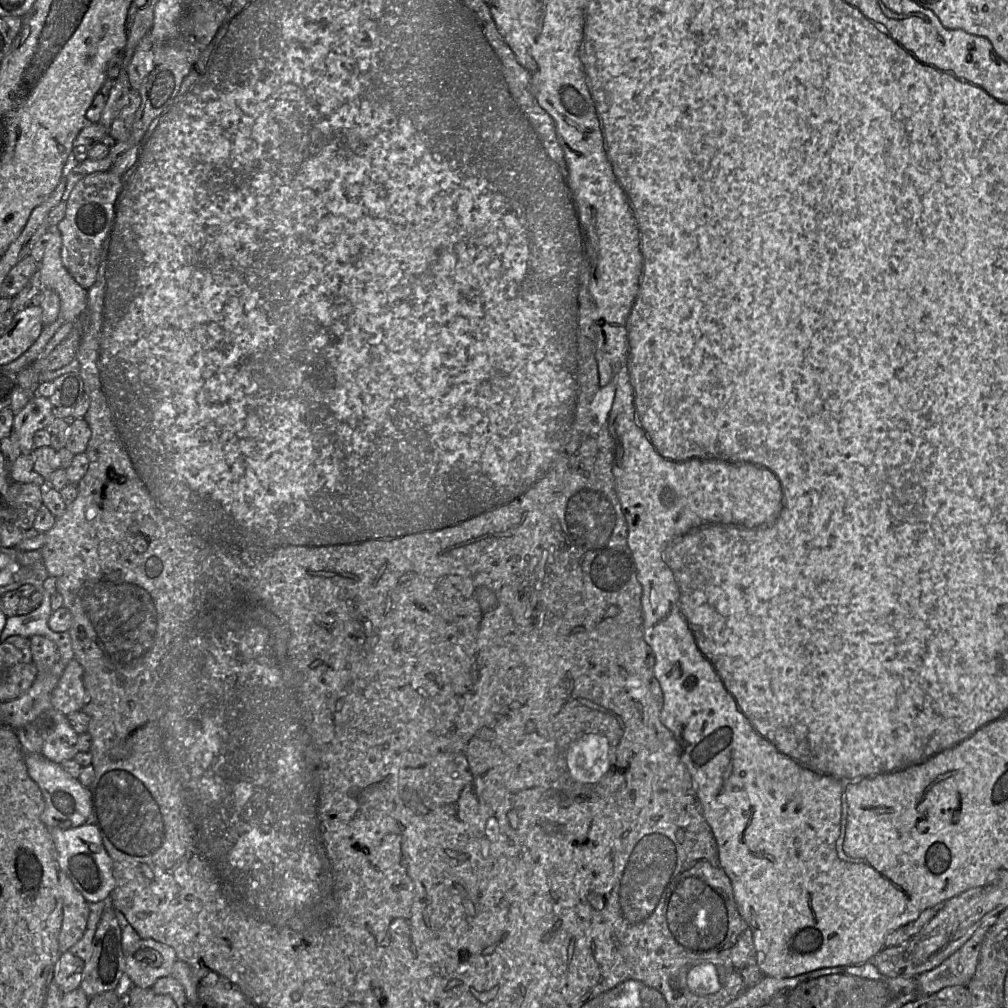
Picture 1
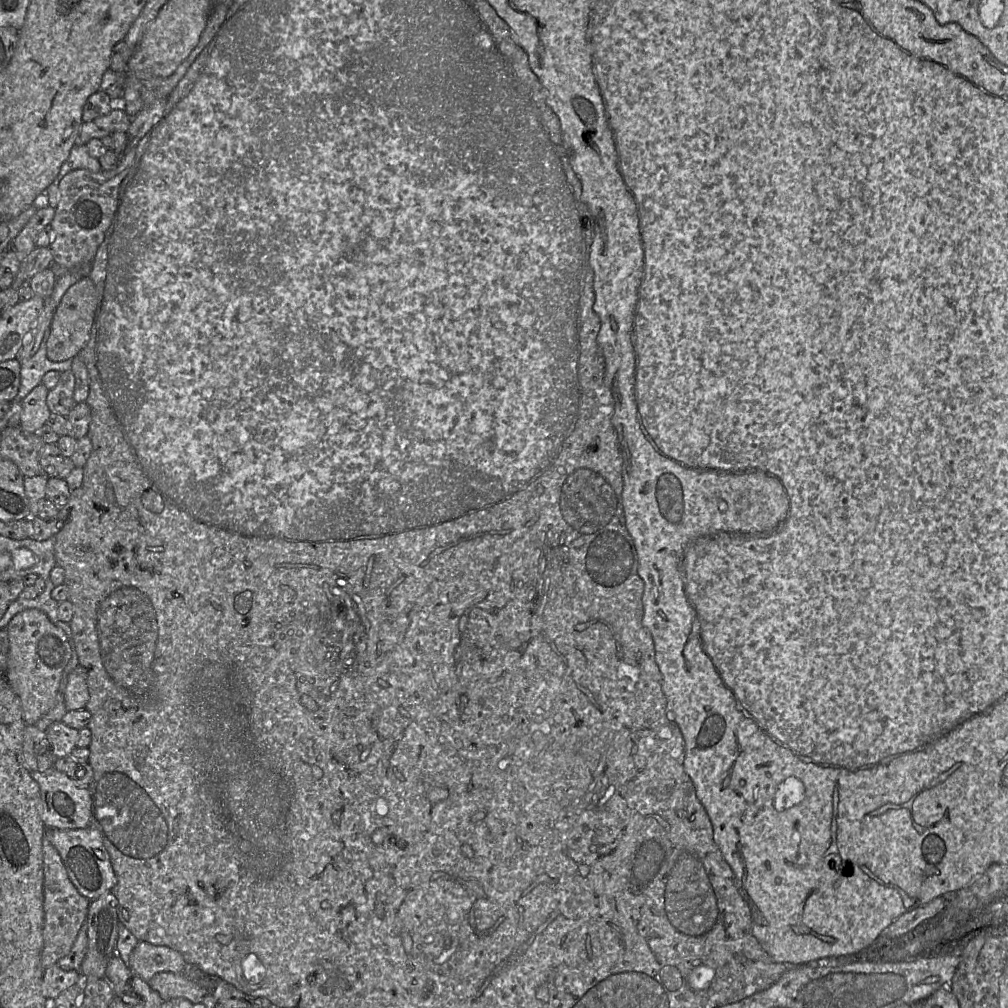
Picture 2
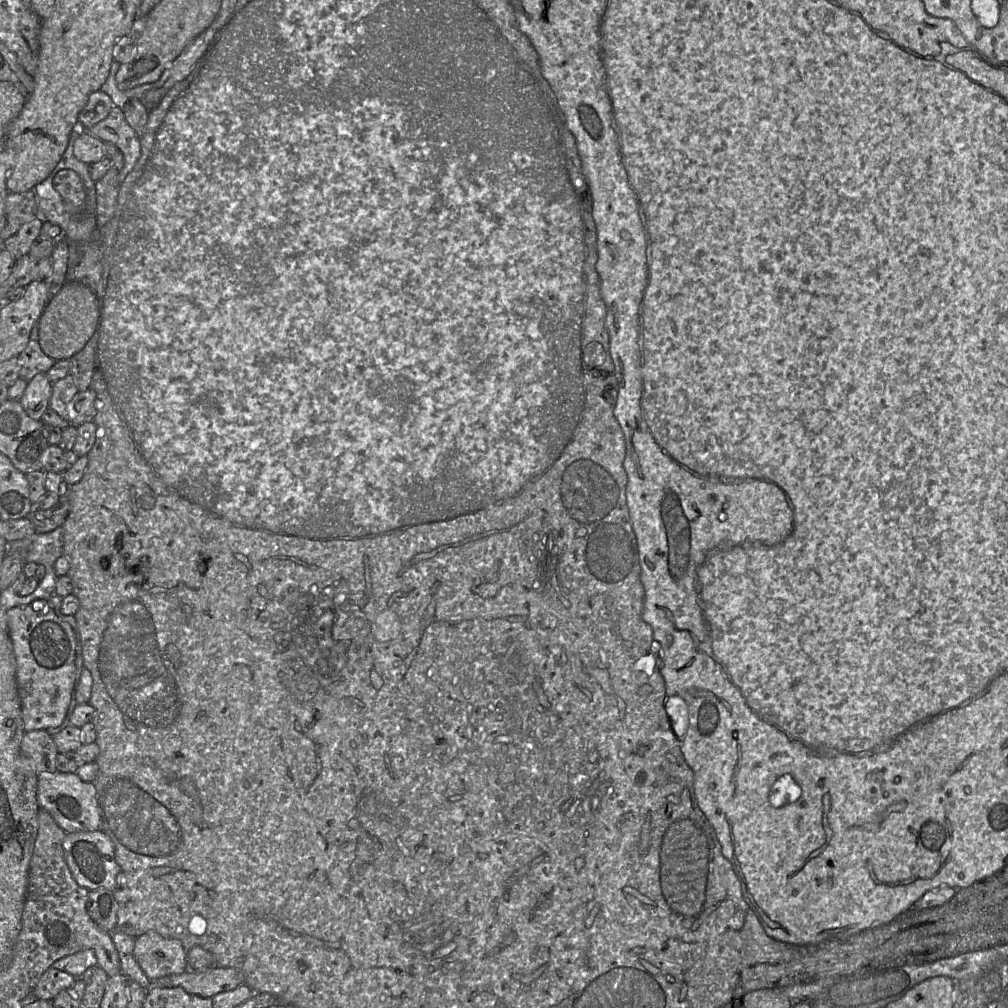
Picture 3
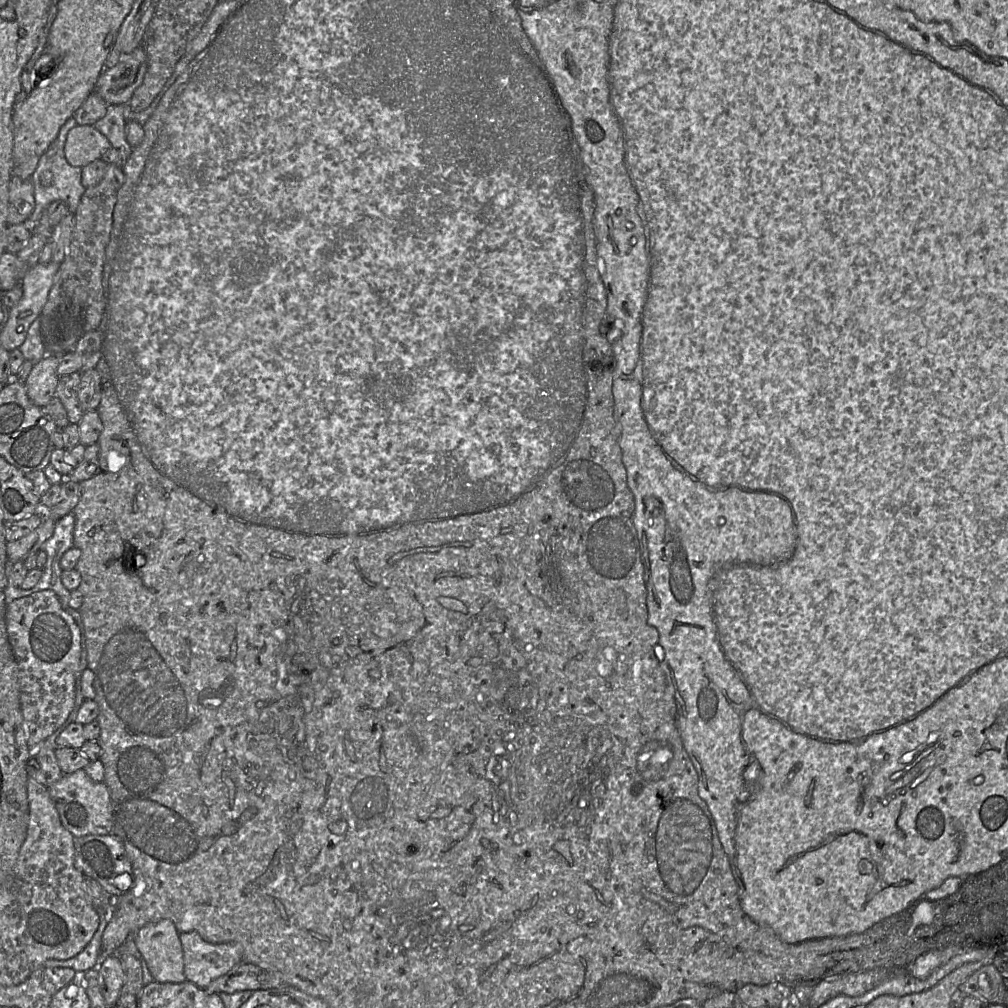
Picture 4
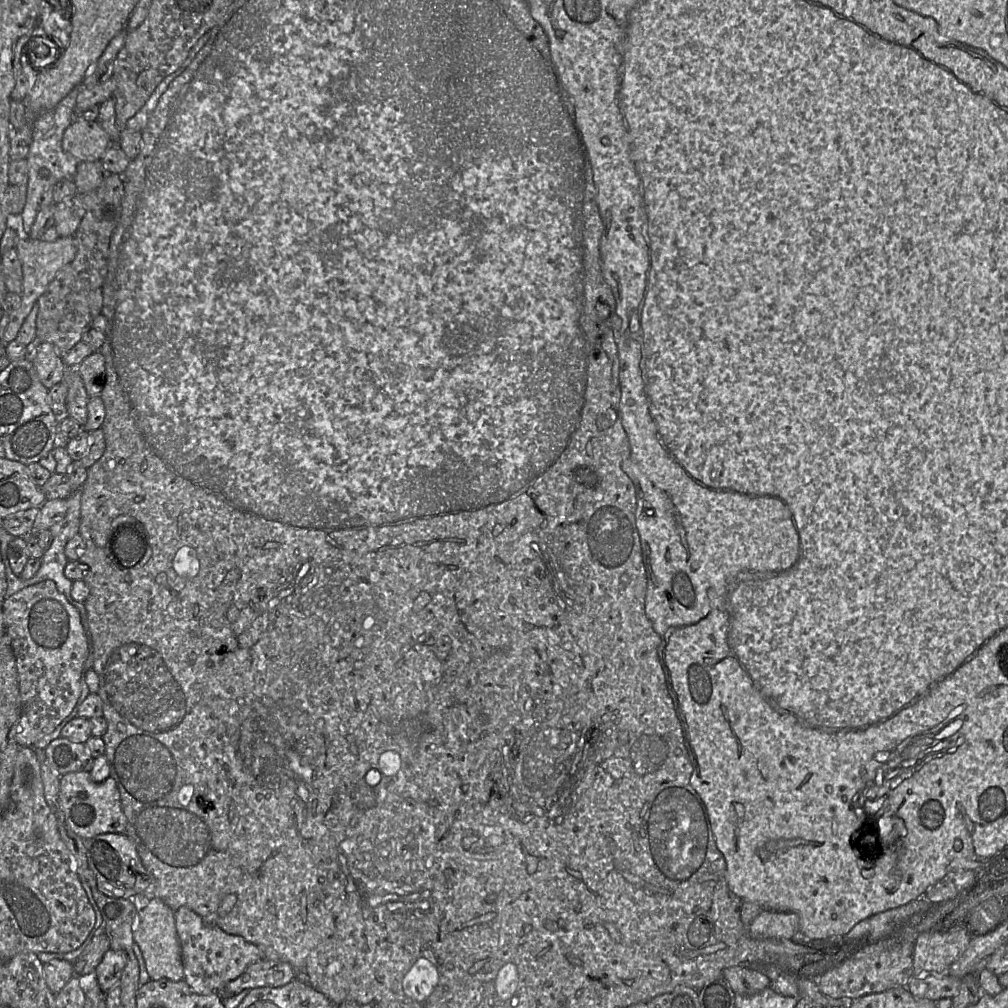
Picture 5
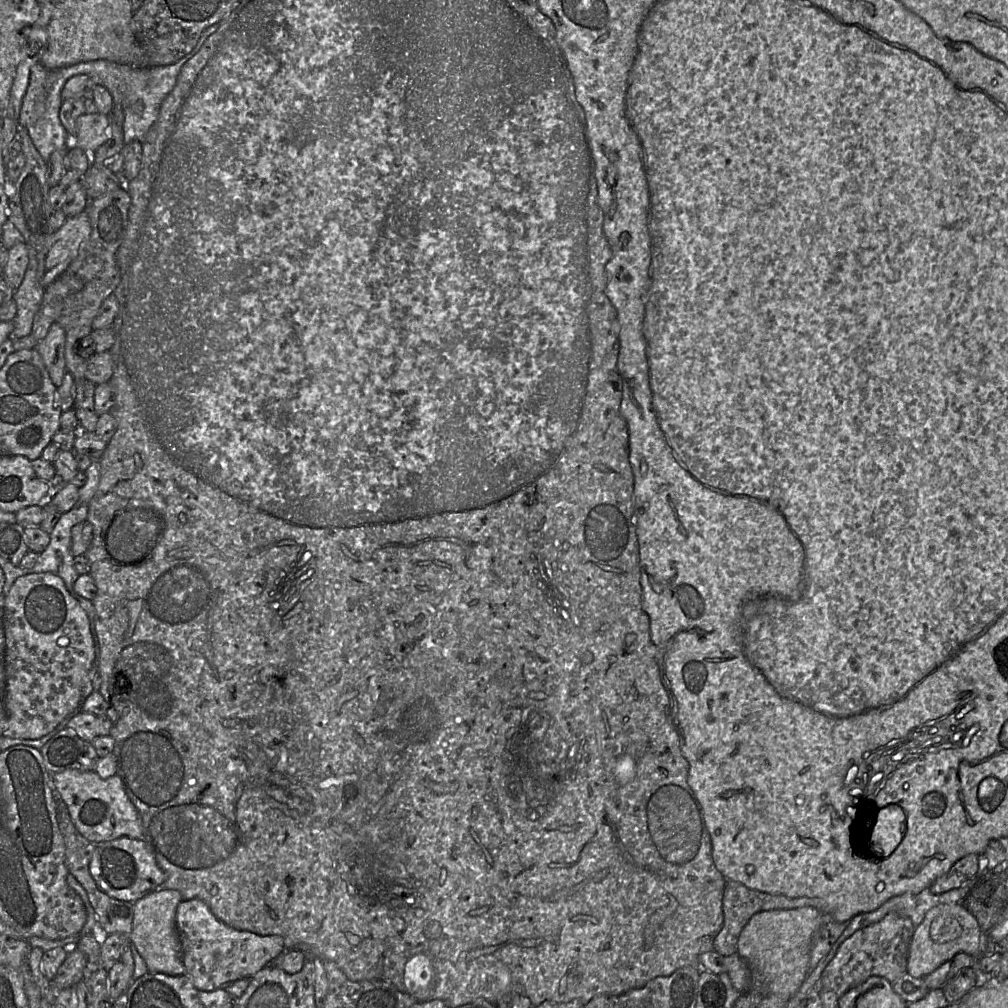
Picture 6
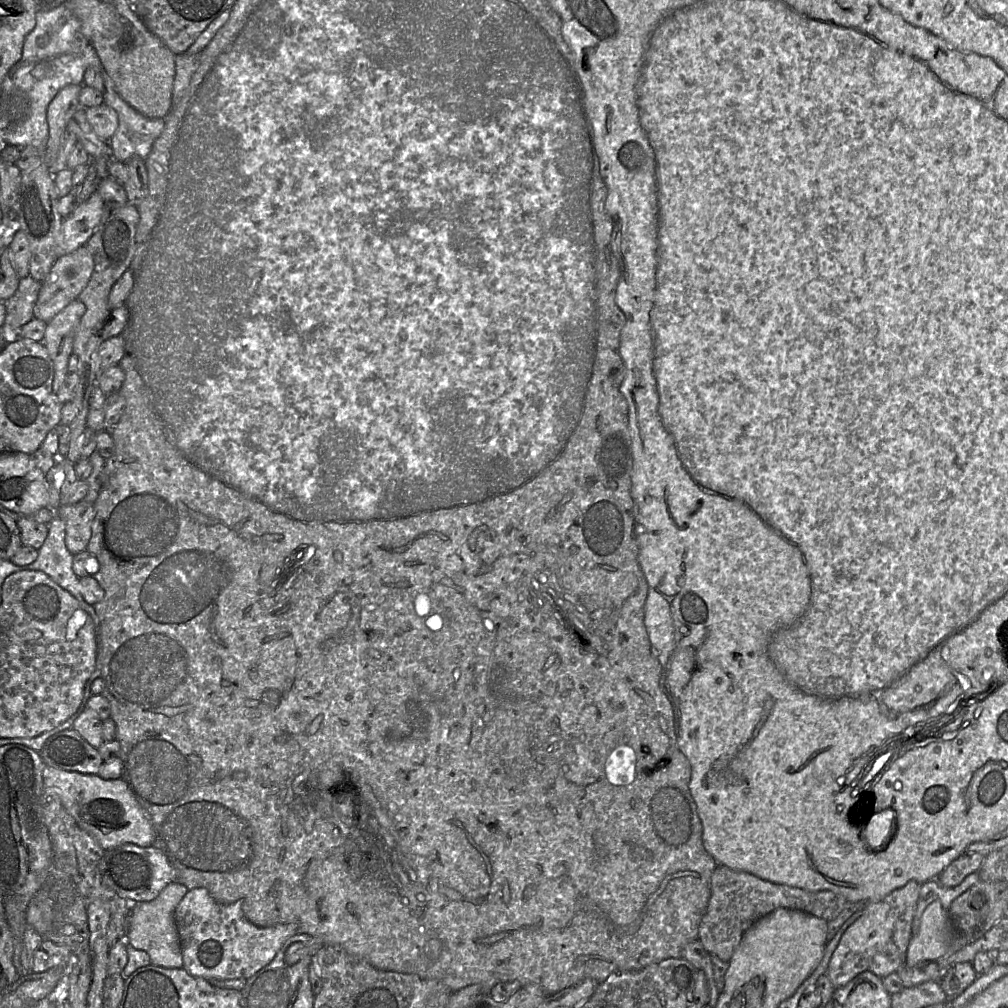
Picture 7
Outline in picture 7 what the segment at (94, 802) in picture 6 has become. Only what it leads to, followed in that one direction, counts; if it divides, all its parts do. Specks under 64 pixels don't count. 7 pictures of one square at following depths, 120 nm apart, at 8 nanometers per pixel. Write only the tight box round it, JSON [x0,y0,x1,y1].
[43,765,154,850]

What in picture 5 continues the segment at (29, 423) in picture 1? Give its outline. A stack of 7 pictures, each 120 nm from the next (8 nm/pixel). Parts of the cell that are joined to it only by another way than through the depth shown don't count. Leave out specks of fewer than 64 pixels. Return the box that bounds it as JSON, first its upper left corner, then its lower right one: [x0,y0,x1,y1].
[33,343,66,390]

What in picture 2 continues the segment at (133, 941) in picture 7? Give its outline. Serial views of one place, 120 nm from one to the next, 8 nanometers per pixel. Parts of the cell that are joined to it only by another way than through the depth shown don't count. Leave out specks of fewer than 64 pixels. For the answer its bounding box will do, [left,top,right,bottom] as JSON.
[129,941,186,982]

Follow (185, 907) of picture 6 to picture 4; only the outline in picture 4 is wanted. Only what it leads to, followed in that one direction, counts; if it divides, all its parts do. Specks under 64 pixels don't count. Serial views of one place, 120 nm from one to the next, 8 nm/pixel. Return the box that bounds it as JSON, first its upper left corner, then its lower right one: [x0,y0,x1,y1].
[180,932,242,989]

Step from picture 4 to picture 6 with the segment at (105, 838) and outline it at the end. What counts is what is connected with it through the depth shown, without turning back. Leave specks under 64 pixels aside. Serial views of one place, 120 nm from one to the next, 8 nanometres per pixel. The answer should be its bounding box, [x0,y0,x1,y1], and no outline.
[89,836,165,903]

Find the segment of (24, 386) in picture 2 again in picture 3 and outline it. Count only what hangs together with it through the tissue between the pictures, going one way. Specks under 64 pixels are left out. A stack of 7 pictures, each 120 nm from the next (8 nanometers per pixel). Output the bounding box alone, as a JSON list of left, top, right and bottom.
[18,324,56,382]

